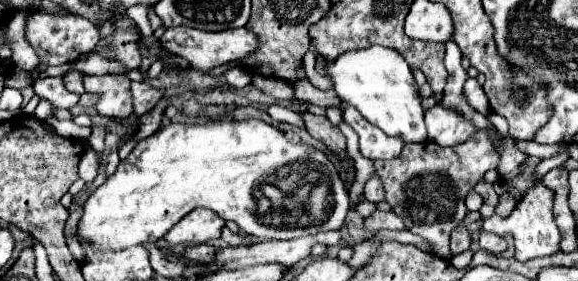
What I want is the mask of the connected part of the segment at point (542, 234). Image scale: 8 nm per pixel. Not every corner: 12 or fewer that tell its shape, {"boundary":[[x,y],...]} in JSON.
{"boundary":[[538,183],[502,219],[482,231],[514,237],[516,259],[558,251],[554,191]]}

